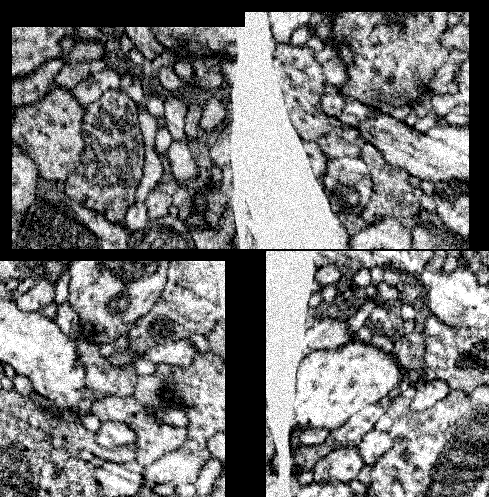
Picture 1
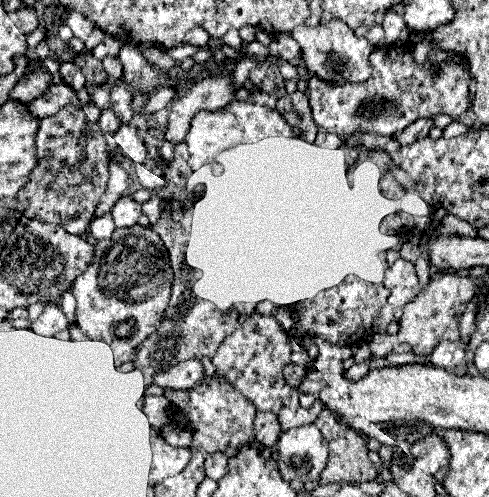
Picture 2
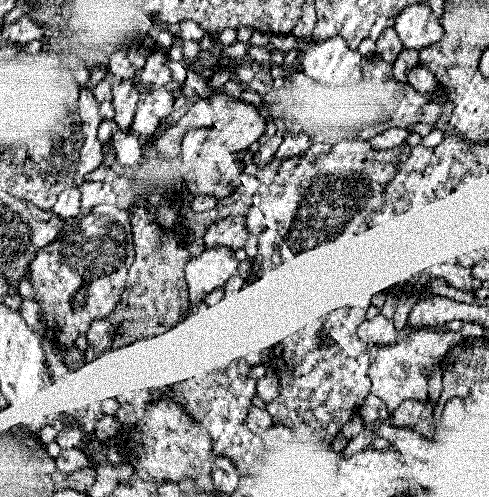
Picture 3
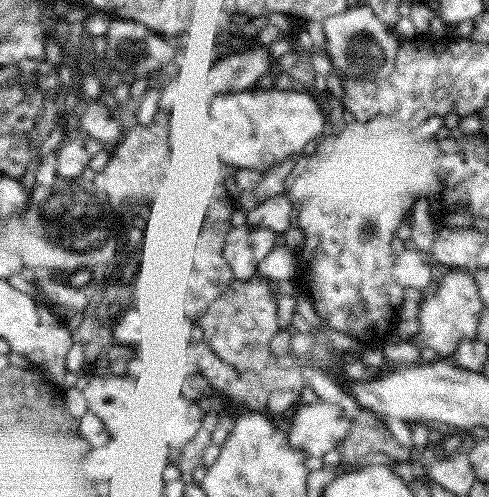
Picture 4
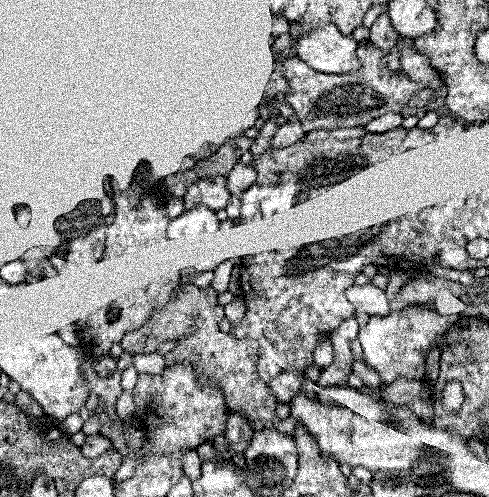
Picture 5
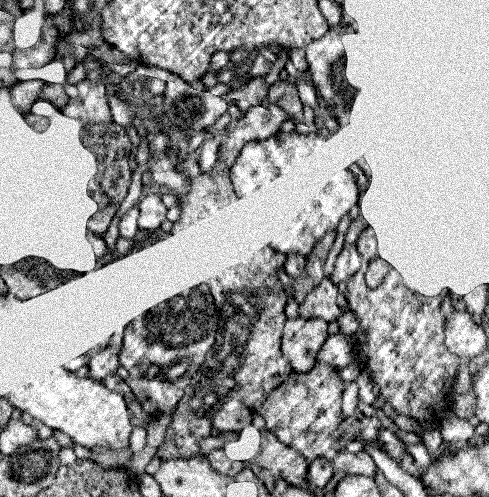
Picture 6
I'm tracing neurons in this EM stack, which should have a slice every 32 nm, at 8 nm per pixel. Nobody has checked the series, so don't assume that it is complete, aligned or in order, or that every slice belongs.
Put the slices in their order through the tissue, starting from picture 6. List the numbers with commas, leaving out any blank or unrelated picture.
6, 4, 2, 1, 3, 5

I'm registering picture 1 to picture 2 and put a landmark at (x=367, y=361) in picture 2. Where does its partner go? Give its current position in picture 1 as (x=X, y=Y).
(x=429, y=120)

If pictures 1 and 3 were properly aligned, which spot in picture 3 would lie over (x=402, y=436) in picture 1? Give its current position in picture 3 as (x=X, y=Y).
(x=268, y=179)

